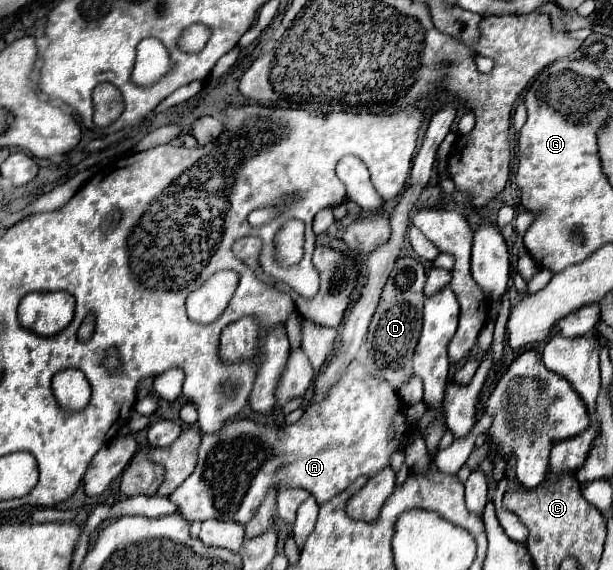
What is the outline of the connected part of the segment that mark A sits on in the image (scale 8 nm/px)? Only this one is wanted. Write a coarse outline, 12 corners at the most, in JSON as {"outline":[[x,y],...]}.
{"outline":[[351,361],[297,423],[205,433],[169,499],[253,519],[269,489],[323,505],[405,449],[407,407]]}

